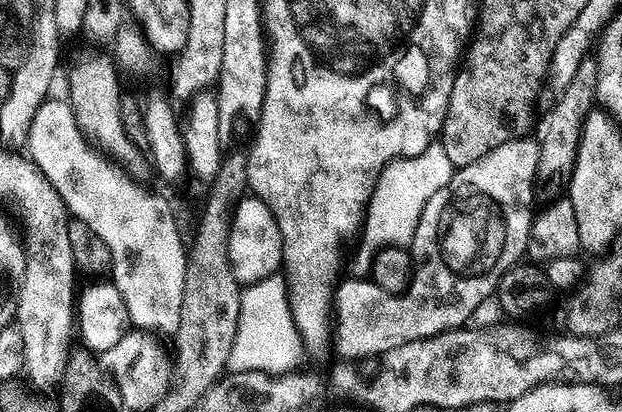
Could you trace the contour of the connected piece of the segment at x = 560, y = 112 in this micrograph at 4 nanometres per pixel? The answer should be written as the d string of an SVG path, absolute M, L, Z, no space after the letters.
M588 57L580 61L580 69L572 73L566 87L561 88L558 100L550 107L546 116L541 116L536 127L536 142L540 161L538 162L538 178L536 180L536 199L539 204L551 205L567 194L570 186L570 175L574 172L576 153L580 145L580 133L584 121L590 112L595 110L598 94L596 81L598 80L598 60Z

